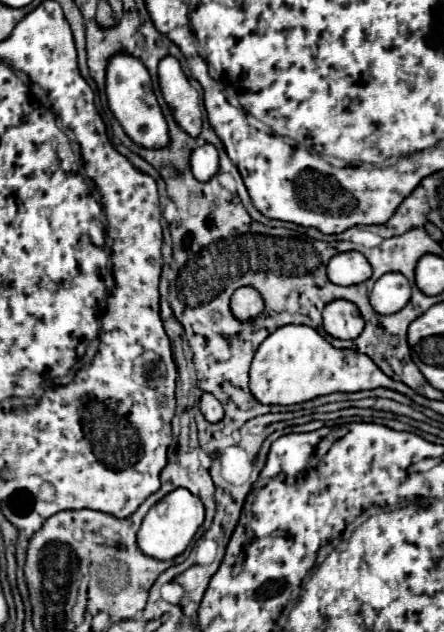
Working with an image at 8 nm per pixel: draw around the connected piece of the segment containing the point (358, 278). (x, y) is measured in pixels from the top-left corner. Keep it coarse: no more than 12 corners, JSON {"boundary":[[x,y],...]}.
{"boundary":[[360,251],[338,253],[328,263],[334,285],[358,285],[372,277]]}

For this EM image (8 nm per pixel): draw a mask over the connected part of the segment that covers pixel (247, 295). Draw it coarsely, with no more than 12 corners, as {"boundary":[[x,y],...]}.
{"boundary":[[238,289],[230,307],[242,321],[262,311],[256,289]]}

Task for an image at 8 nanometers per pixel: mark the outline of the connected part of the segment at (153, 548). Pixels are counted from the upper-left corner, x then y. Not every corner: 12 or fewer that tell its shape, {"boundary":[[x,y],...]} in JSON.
{"boundary":[[174,489],[146,513],[138,547],[154,559],[180,555],[204,505]]}

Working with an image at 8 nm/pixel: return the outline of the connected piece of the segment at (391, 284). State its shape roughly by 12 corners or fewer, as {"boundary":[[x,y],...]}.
{"boundary":[[402,273],[382,275],[370,305],[394,315],[410,301],[410,283]]}

